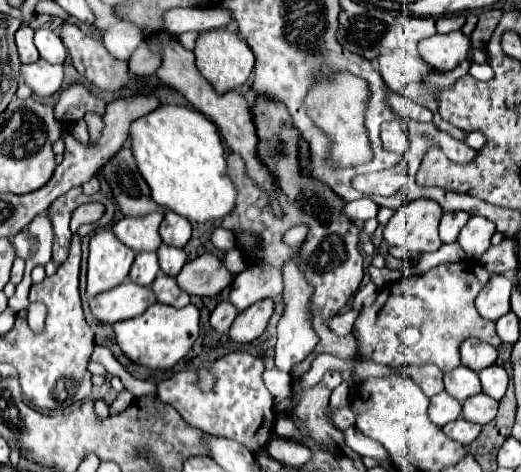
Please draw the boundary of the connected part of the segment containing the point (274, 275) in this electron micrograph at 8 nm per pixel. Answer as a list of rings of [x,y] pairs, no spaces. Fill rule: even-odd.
[[[249,266],[235,276],[229,292],[229,302],[241,312],[263,298],[279,296],[283,290],[283,278],[279,270]]]

